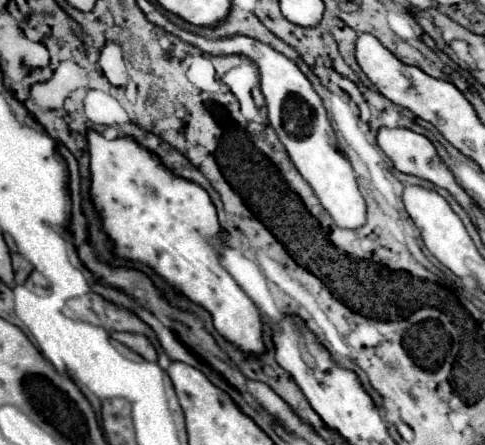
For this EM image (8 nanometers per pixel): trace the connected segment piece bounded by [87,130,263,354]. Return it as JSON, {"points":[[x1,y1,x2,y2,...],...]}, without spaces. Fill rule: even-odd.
{"points":[[91,130,91,136,87,136,87,140,91,154,91,198,99,214,103,216,103,230,117,246,117,254,121,258,151,266,169,284,175,284,175,288,179,288,183,296,191,296,191,300,203,304,203,308,211,312,219,334,223,334,229,342,237,344,249,354,261,354,261,314,249,300,249,296,245,296,245,292,229,276,229,272,219,264,217,242,223,240,223,232,209,194,195,182,173,176,155,154,139,146,133,138,107,140,99,132]]}

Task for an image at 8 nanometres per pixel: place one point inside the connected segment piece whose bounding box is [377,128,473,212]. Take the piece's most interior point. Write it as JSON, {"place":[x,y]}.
{"place":[412,153]}

